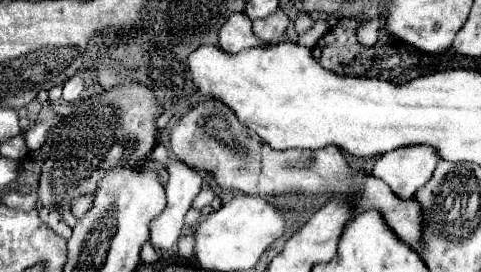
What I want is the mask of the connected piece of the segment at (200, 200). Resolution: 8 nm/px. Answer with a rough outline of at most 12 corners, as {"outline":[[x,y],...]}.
{"outline":[[211,187],[193,199],[191,207],[201,209],[205,205],[211,205],[215,197]]}

